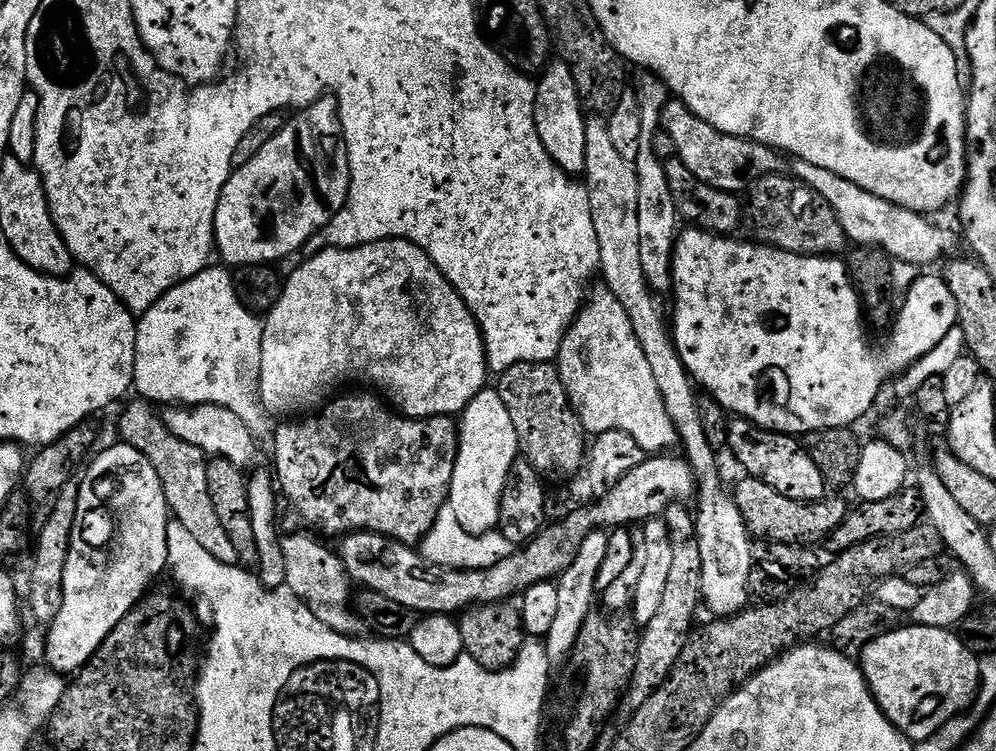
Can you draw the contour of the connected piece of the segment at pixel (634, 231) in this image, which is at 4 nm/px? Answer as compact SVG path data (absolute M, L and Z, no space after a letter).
M592 114L587 117L586 126L586 166L582 173L582 183L588 190L590 214L594 218L594 234L598 234L598 250L600 251L599 275L604 276L603 283L612 291L614 298L626 306L626 314L630 314L630 326L634 326L634 338L642 346L642 354L646 354L646 362L650 362L650 371L654 374L654 382L658 382L658 394L662 394L662 402L666 406L666 414L670 414L670 422L674 422L679 443L684 443L683 459L692 467L698 485L698 499L695 501L694 519L698 550L702 550L702 586L700 594L703 607L712 611L716 618L732 616L742 612L750 604L748 583L750 570L754 563L753 537L748 531L746 522L738 510L735 499L724 493L720 485L720 468L716 465L716 452L704 433L704 420L700 417L700 404L696 401L697 385L689 376L686 366L672 340L669 323L666 321L666 308L660 305L661 297L646 282L646 274L642 274L642 258L638 251L638 178L633 164L626 162L622 154L612 145L607 119Z

